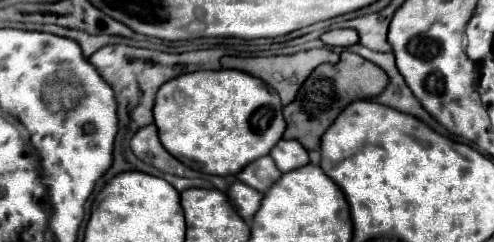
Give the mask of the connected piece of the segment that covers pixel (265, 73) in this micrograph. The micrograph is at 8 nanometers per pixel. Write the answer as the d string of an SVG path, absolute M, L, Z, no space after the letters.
M318 48L318 50L306 50L306 52L298 52L292 56L272 56L272 58L236 58L236 56L226 56L222 58L222 68L236 68L242 70L246 74L252 74L260 80L264 80L266 84L270 84L282 98L282 104L290 104L296 98L298 88L302 86L302 82L310 76L310 72L324 64L324 62L338 62L340 56L328 48Z

